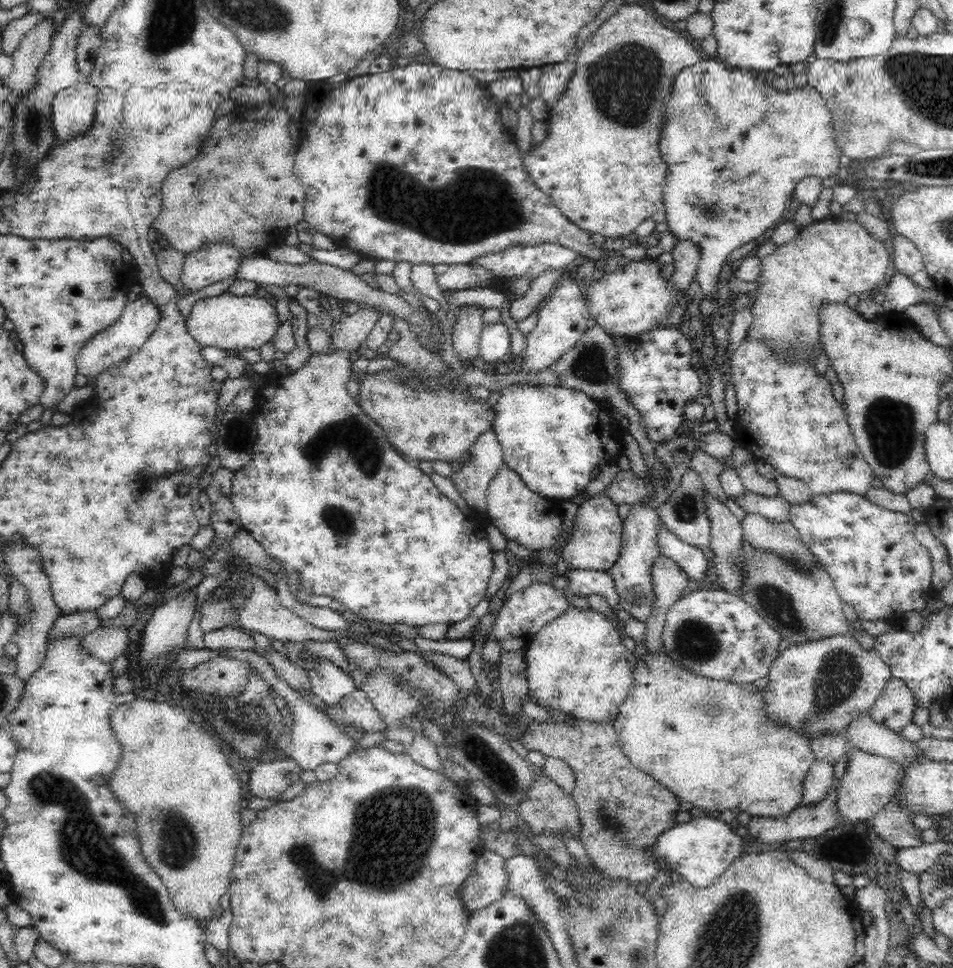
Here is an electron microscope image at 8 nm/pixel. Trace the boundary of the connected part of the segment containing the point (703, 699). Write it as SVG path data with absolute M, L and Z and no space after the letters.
M663 647L661 653L657 657L655 657L655 659L651 659L646 654L645 659L642 662L638 661L636 665L637 667L633 669L634 680L632 686L630 687L630 690L628 690L627 700L620 706L620 712L618 712L618 716L616 716L616 720L614 720L612 724L615 728L616 734L618 735L618 740L620 741L620 743L622 743L622 750L624 751L624 753L626 753L626 756L630 759L630 762L634 766L638 767L642 772L649 774L654 780L656 780L656 782L659 782L662 786L664 786L664 788L667 788L670 792L673 792L679 800L688 802L688 804L691 804L694 808L699 808L700 810L703 810L706 815L719 815L722 812L726 812L726 810L731 810L736 814L738 814L739 812L748 812L748 814L750 814L750 816L752 817L776 818L784 816L785 814L788 814L789 812L792 812L793 810L796 810L796 808L798 808L803 793L802 789L805 776L808 774L808 770L810 770L810 767L815 761L815 758L810 748L810 742L803 738L803 736L799 736L797 732L791 732L791 730L789 730L787 726L775 726L773 722L770 722L766 718L764 697L762 697L762 692L754 692L752 689L752 684L742 684L742 686L738 686L737 684L730 684L729 682L726 682L724 680L720 682L719 680L708 680L707 678L700 678L699 676L688 674L687 672L680 670L678 667L675 666L675 664L673 664L671 660L669 660L669 658L663 653Z

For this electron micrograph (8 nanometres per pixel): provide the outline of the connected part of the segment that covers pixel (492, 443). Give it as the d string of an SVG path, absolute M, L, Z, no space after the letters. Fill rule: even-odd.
M492 429L474 441L467 457L470 462L466 460L461 471L454 472L450 480L469 507L484 512L488 488L505 464L502 448Z

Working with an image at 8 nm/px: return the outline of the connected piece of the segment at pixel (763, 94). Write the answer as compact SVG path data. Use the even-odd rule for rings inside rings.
M702 59L692 66L681 68L680 72L676 74L676 78L674 78L672 95L669 97L668 106L665 107L664 122L661 126L659 153L661 154L661 159L667 164L668 169L661 199L668 232L676 238L677 242L689 242L699 250L696 278L702 292L709 294L712 298L716 294L718 275L726 263L726 258L734 250L742 248L744 244L748 244L752 240L755 241L762 234L766 234L768 230L776 228L781 223L782 214L786 210L786 202L794 195L796 184L800 180L813 176L823 181L843 171L840 164L841 152L835 145L833 137L831 114L819 93L809 85L802 86L802 88L796 87L790 92L780 92L770 86L764 80L764 76L758 76L756 73L757 71L751 72L748 69L731 68L725 63L714 59Z

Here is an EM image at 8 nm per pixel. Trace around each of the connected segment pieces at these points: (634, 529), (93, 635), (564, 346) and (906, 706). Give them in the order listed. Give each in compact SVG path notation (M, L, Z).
M640 504L632 506L621 532L618 560L607 571L612 579L613 589L620 597L621 610L630 613L636 620L644 623L652 616L656 599L654 585L652 585L655 580L652 568L661 556L660 545L656 540L659 524L659 515L651 507L643 507Z
M99 627L79 640L79 647L88 656L104 664L114 664L126 650L128 627Z
M574 279L558 280L554 290L547 296L547 302L540 312L536 328L526 335L526 356L524 356L523 371L542 370L555 360L558 360L584 334L588 328L588 305L580 286Z
M891 678L875 706L871 708L869 717L876 726L883 726L900 735L913 722L914 710L914 698L907 686L902 681Z

